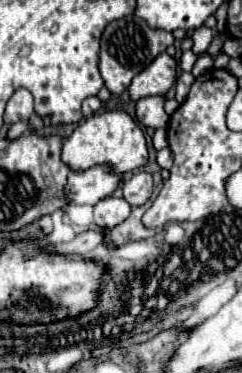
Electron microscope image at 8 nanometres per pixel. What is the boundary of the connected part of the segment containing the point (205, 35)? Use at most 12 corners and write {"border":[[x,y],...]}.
{"border":[[207,26],[193,30],[195,54],[205,52],[211,46],[213,32]]}

